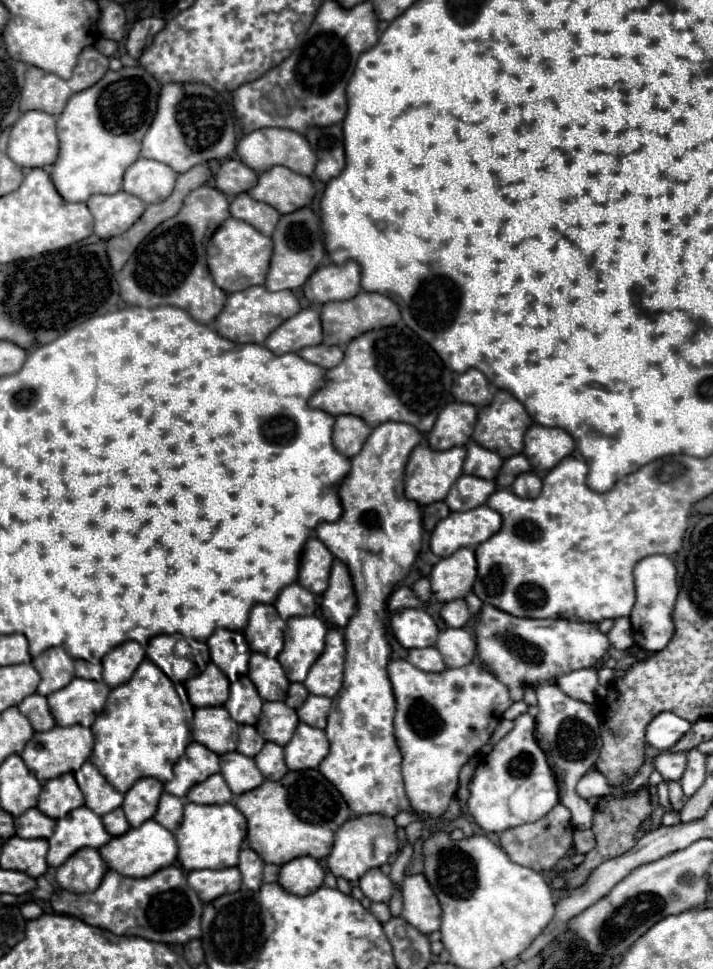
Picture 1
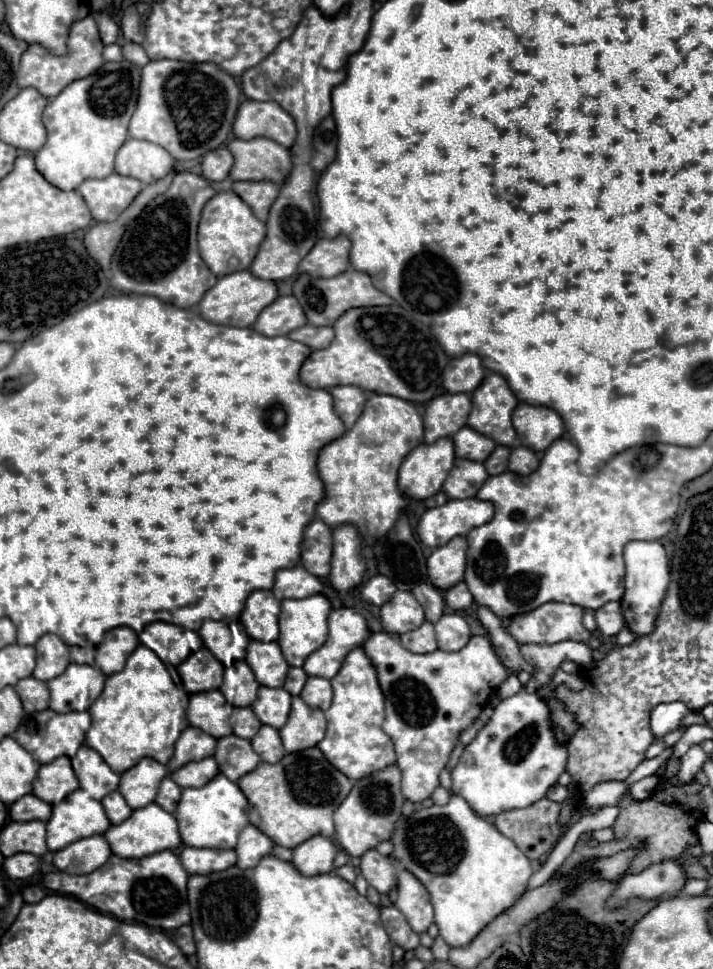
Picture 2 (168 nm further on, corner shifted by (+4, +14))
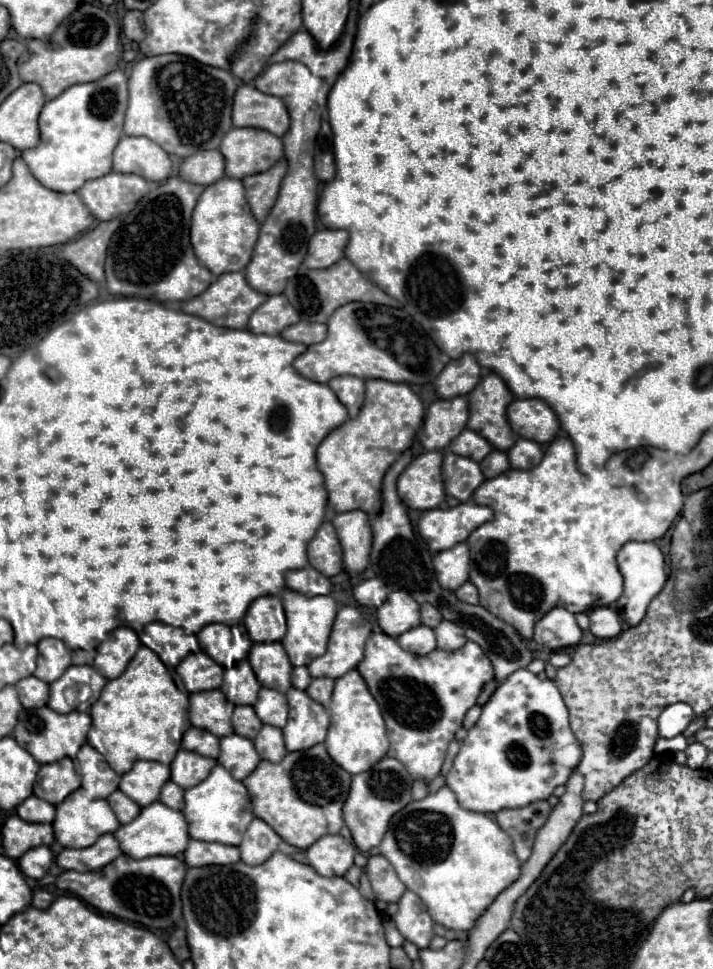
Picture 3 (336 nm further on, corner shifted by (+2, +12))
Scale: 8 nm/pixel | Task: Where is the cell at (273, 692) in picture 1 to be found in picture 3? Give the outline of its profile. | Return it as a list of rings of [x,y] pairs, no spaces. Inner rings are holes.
[[[280,642],[252,644],[248,660],[250,660],[252,670],[256,672],[256,678],[260,680],[262,686],[278,690],[278,692],[290,690],[292,664]]]

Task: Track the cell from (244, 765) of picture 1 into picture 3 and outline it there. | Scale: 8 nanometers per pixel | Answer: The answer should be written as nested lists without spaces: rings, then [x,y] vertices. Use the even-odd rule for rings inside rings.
[[[236,734],[220,738],[218,764],[228,768],[228,772],[236,776],[236,780],[244,780],[250,772],[254,772],[258,762],[260,762],[260,756],[252,740],[236,736]]]

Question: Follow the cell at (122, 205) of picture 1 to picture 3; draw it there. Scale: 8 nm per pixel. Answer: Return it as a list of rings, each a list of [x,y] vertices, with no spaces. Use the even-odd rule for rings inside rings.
[[[110,172],[102,178],[88,180],[78,190],[78,196],[98,220],[112,220],[130,212],[148,188],[148,182],[136,174]]]

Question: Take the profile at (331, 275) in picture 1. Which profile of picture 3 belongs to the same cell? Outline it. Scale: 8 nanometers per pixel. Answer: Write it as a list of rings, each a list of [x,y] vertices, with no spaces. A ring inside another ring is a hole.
[[[320,230],[308,242],[308,256],[304,258],[306,268],[330,268],[336,260],[344,258],[348,244],[346,230]]]

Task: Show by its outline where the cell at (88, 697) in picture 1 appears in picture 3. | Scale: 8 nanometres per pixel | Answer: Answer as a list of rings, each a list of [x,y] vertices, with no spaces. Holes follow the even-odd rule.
[[[70,666],[56,682],[50,684],[48,706],[54,712],[87,712],[100,698],[104,684],[106,678],[102,680],[94,666]]]

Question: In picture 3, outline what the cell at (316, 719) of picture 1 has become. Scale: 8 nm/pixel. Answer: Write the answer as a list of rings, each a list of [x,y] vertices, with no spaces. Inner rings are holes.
[[[314,678],[312,684],[306,688],[308,696],[312,700],[320,702],[324,708],[328,708],[328,704],[330,704],[332,690],[334,690],[334,680],[332,678]]]

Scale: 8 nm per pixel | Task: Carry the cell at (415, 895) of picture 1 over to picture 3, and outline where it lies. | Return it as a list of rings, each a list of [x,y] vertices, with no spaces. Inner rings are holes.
[[[404,892],[398,902],[398,914],[394,916],[394,922],[406,940],[414,942],[418,948],[428,948],[434,936],[434,922],[414,892]]]

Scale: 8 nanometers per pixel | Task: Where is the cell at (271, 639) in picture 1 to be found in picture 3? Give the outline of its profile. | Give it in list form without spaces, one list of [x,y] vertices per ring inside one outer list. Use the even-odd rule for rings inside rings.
[[[260,596],[256,598],[246,616],[244,626],[252,642],[278,642],[286,632],[286,618],[282,600],[278,596]]]

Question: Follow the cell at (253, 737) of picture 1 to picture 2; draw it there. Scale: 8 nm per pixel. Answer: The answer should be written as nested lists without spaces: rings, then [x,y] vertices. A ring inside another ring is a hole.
[[[234,708],[232,716],[230,716],[230,724],[236,736],[240,738],[254,738],[254,734],[258,732],[258,728],[262,726],[262,722],[258,722],[256,714],[252,712],[252,708]]]

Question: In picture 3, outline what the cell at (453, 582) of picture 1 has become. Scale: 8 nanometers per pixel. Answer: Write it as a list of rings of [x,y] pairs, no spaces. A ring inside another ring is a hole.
[[[460,542],[434,556],[434,570],[438,584],[446,590],[456,590],[468,580],[470,550],[466,542]]]

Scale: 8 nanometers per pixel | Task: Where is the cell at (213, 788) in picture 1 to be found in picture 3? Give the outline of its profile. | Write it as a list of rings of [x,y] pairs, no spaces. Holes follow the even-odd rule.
[[[180,750],[170,764],[172,782],[176,782],[184,790],[192,788],[192,786],[200,784],[200,780],[206,780],[208,772],[212,772],[214,766],[216,766],[214,758],[204,758],[196,752]]]

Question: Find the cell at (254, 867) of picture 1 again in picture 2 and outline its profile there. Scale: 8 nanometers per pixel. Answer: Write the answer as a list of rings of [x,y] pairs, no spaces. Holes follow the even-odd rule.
[[[248,824],[242,834],[238,836],[236,854],[238,854],[238,868],[254,868],[264,856],[268,856],[274,848],[274,842],[262,834],[256,826]]]

